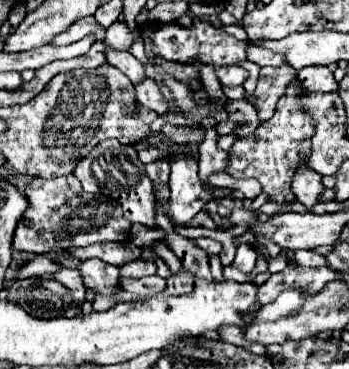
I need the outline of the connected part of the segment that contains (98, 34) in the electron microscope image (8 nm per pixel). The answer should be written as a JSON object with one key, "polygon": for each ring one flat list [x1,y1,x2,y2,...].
{"polygon":[[84,17,80,21,76,21,76,25,66,29,64,33,56,35,56,39,52,39,52,43,56,41,56,45,68,45,68,43,76,43,88,35,94,37,96,41,104,41,106,29,94,17]]}

